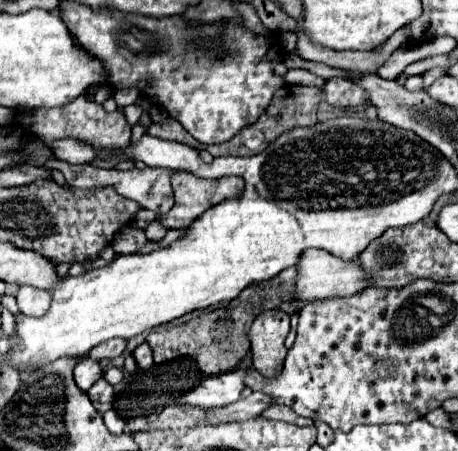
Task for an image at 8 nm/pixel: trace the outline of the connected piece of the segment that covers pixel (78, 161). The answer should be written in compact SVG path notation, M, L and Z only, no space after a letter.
M72 139L54 143L52 153L54 153L56 159L66 161L66 163L70 163L70 165L82 165L82 163L90 163L90 161L96 159L92 147L88 147L86 143L76 143L76 141L72 141Z

